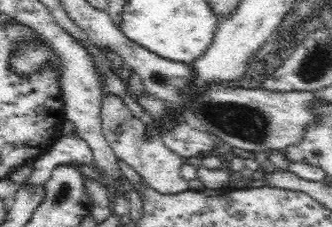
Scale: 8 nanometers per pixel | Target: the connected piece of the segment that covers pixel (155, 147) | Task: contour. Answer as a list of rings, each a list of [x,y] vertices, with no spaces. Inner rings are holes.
[[[104,96],[101,106],[101,119],[104,137],[110,143],[110,149],[120,161],[124,161],[127,166],[132,167],[150,188],[162,194],[167,194],[167,196],[191,189],[188,182],[180,174],[180,169],[187,157],[182,158],[168,148],[160,136],[156,135],[149,138],[149,134],[146,132],[146,128],[149,128],[149,121],[135,118],[126,109],[120,97]]]

